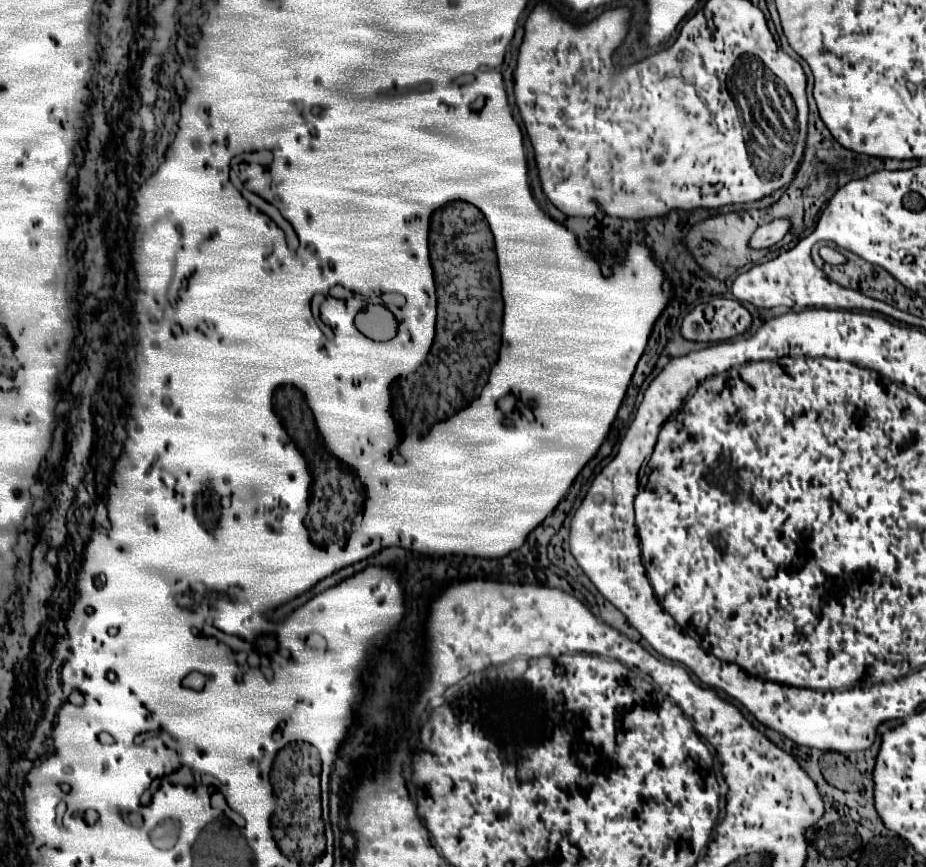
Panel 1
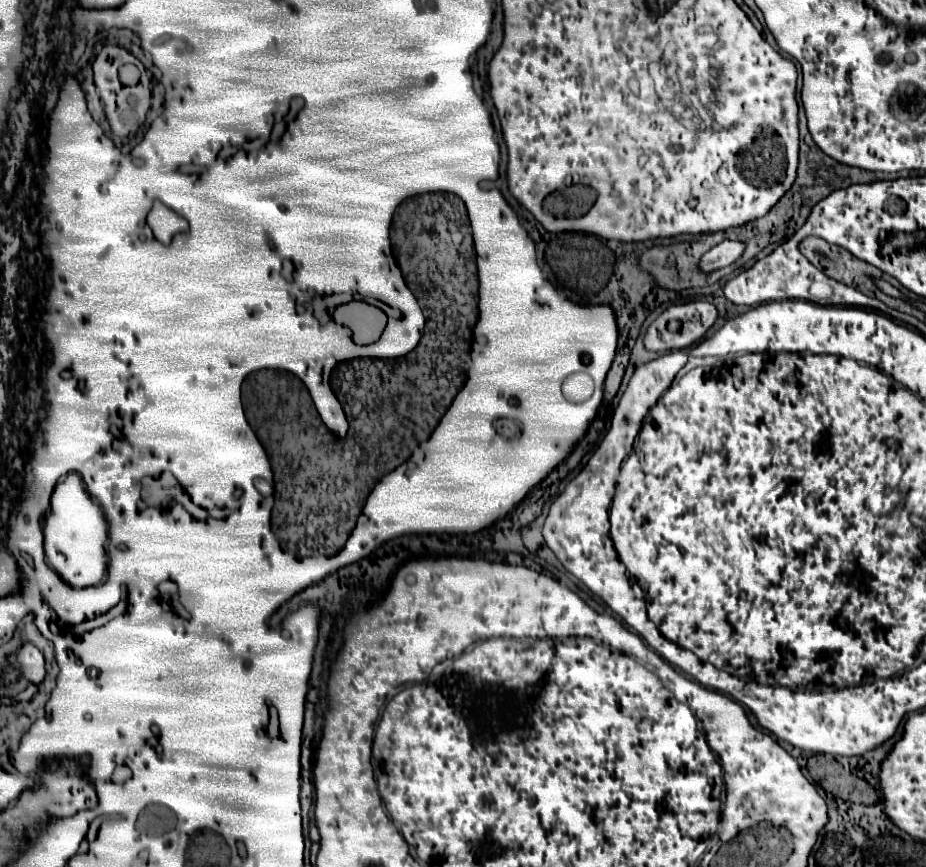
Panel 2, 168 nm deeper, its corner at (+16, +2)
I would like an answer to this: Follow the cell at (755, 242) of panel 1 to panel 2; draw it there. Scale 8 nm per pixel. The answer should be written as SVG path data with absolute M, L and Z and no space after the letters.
M722 241L716 247L712 247L700 261L702 271L714 271L714 269L722 269L726 265L732 265L738 257L742 257L746 245L744 241Z

